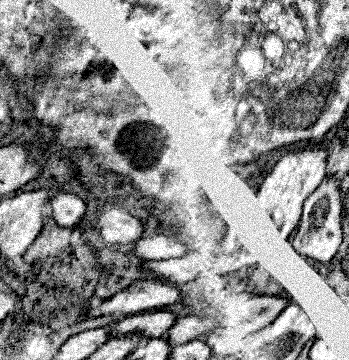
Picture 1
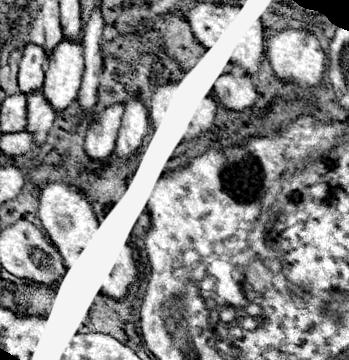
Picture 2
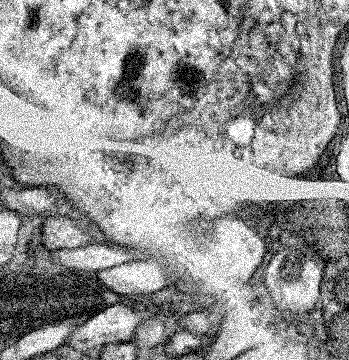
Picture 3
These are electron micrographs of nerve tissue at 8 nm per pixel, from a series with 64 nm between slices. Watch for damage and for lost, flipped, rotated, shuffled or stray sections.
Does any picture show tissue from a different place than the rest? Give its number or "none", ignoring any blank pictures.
none

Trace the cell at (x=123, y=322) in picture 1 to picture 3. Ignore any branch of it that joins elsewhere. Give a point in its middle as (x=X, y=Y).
(x=116, y=325)

